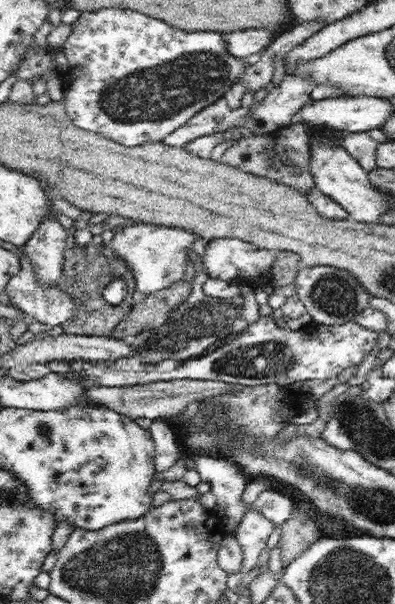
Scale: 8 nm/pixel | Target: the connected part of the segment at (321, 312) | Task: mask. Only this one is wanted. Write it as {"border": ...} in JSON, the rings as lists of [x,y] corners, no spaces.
{"border":[[[333,266],[302,267],[295,289],[313,321],[323,328],[325,325],[344,325],[354,321],[372,301],[372,293],[347,269]]]}

